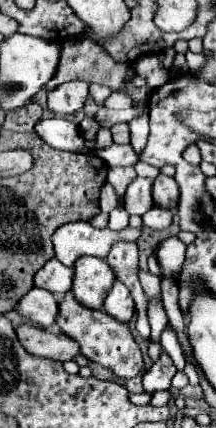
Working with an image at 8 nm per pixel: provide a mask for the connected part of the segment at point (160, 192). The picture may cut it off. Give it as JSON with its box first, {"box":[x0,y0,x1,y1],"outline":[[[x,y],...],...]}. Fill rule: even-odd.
{"box":[153,173,179,209],"outline":[[[159,173],[153,181],[153,203],[163,209],[177,209],[179,201],[179,185],[173,177]]]}

